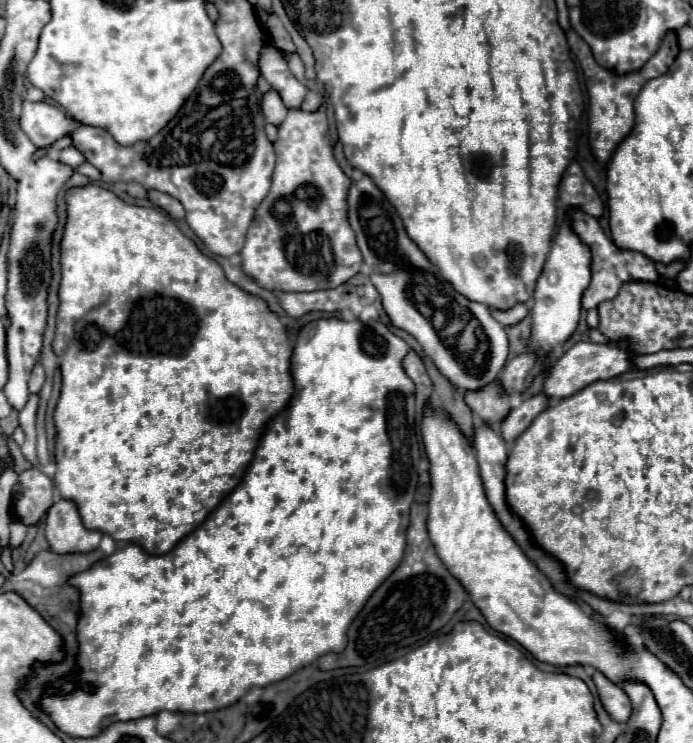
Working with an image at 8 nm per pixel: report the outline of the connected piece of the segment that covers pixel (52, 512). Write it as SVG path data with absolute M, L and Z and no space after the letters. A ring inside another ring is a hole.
M59 499L51 505L45 519L45 535L55 553L93 551L103 537L101 531L91 531L83 525L79 509L69 499Z

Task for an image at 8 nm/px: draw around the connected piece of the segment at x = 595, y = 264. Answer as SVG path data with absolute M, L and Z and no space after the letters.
M569 207L567 209L567 219L571 219L571 229L575 231L575 235L579 235L579 239L583 239L583 243L587 243L587 247L591 247L591 283L587 287L587 291L583 293L583 309L595 309L601 301L613 299L615 295L619 295L623 283L633 283L633 281L649 281L649 283L657 283L661 277L655 269L655 263L635 251L619 251L611 239L603 233L599 221L587 213L583 213L577 207Z

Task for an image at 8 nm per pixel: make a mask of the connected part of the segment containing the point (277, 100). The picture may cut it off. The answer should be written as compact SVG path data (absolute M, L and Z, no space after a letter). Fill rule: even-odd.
M271 89L263 95L261 109L263 109L263 115L265 115L267 123L273 123L273 125L279 125L287 115L287 107L285 107L281 95L275 89Z

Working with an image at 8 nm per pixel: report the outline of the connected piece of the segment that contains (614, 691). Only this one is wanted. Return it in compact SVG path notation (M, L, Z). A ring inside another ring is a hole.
M595 671L593 681L597 685L599 699L601 699L603 707L607 707L607 713L611 715L611 719L615 719L617 723L627 723L627 719L631 715L631 703L629 703L629 697L625 695L625 691L619 685L611 683L599 671Z

